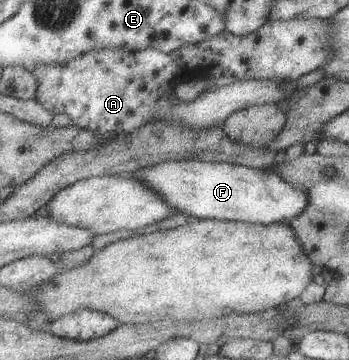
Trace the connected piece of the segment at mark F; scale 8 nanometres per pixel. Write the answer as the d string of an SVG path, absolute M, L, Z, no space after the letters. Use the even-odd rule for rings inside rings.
M195 159L165 160L154 164L151 160L142 164L143 176L135 176L146 182L169 201L176 211L197 217L222 221L239 221L268 225L287 223L307 206L307 196L299 188L287 184L280 175L267 169L256 169L231 163L210 163Z

